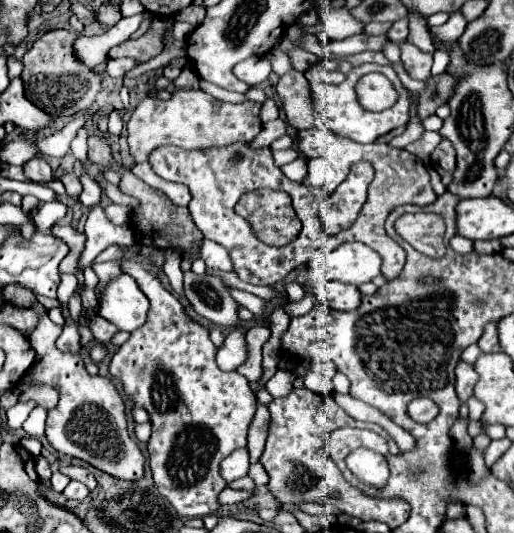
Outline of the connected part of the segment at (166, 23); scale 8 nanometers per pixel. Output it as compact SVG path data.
M159 17L155 19L147 33L137 37L137 39L129 39L125 41L123 45L117 45L109 51L109 57L111 59L117 59L117 57L129 57L133 61L149 61L153 57L157 57L163 49L163 35L167 29L171 29L173 25L173 17Z

